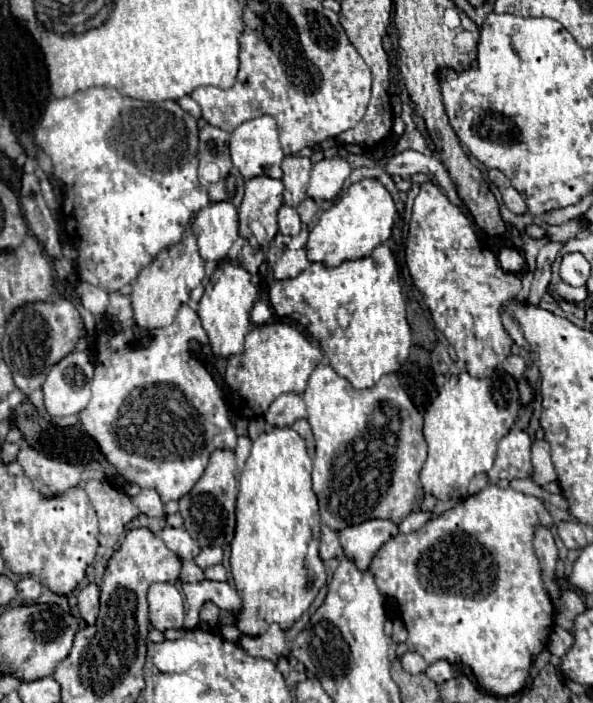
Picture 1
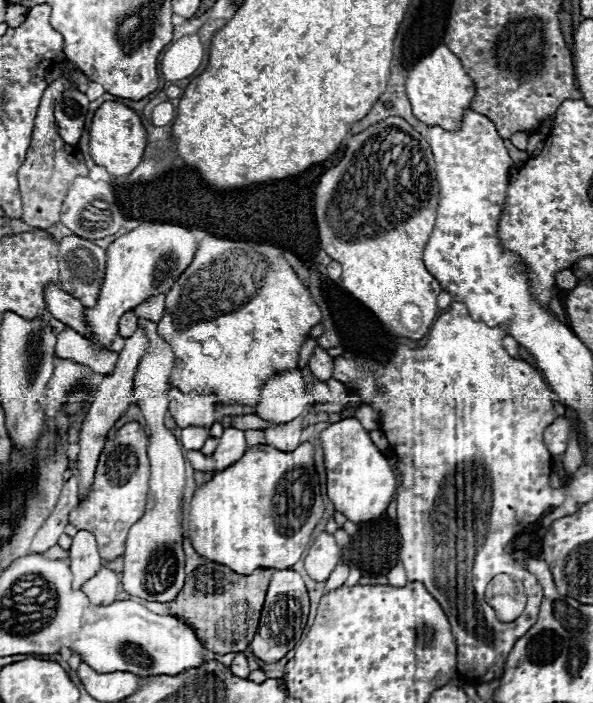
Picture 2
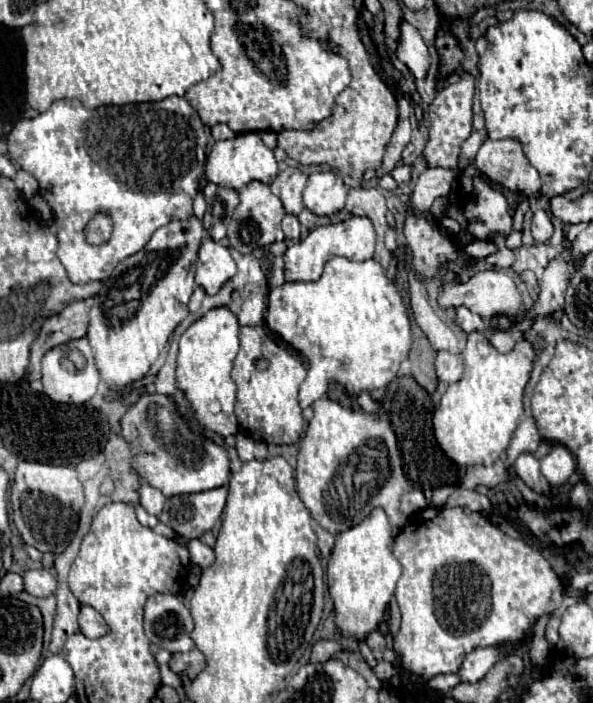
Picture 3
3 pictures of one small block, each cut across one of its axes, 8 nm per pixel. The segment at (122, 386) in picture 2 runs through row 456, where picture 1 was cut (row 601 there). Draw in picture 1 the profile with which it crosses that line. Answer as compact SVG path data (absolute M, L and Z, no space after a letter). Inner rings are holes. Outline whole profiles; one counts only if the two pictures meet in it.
M88 584L80 590L78 594L78 608L80 608L80 616L84 618L86 624L94 624L96 616L98 616L98 596L100 590L96 584Z

